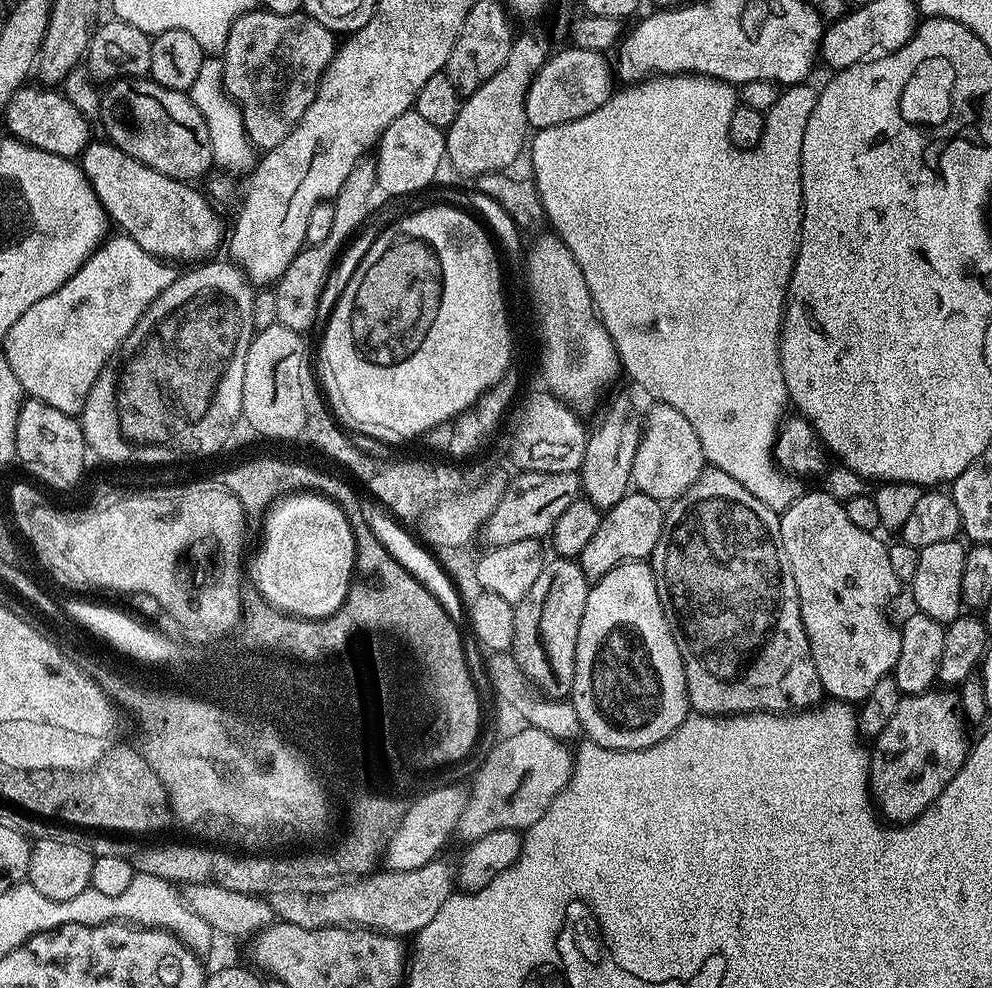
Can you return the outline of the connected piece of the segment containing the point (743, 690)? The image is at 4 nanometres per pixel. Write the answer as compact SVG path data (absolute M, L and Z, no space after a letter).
M705 467L696 481L667 505L664 528L650 563L658 598L676 635L693 709L704 714L743 714L756 709L808 710L819 701L816 699L822 696L822 685L802 622L781 517L754 498L742 482L722 470Z

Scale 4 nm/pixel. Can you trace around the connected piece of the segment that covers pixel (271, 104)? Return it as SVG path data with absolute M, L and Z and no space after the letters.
M245 11L228 35L228 44L222 53L224 90L229 100L240 109L248 143L253 149L267 150L282 143L316 97L316 86L324 77L324 71L338 47L338 36L318 21L311 20L307 14L279 16L273 12L255 11Z

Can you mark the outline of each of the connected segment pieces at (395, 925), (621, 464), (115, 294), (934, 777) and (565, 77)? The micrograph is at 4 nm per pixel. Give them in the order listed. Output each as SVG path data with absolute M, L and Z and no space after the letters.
M434 858L423 866L411 868L408 871L396 871L396 876L390 875L384 870L384 880L376 880L376 884L368 884L368 892L364 892L365 906L360 905L353 909L349 919L363 927L369 927L375 931L387 932L389 935L410 936L415 935L431 922L441 907L448 900L454 890L454 870L440 858Z
M616 404L608 412L608 417L600 424L600 429L588 437L584 465L580 467L579 477L582 492L588 500L601 510L607 510L626 495L632 478L632 463L638 450L642 424L632 417L632 412L624 404Z
M113 235L107 243L97 248L56 293L34 302L34 306L30 306L30 310L26 310L26 314L22 314L22 318L18 318L18 322L14 322L14 326L10 326L8 333L2 337L2 358L10 370L14 370L21 389L31 399L54 406L54 410L79 413L84 407L85 396L94 386L104 365L115 356L120 343L132 333L148 304L162 294L162 290L166 290L165 261L146 254L146 250L142 250L142 246L138 246L131 236L119 235Z
M951 691L913 692L901 699L898 710L894 710L894 718L885 724L879 733L880 741L876 744L876 756L870 760L870 788L873 793L881 792L884 797L878 800L878 808L883 819L888 822L908 822L920 816L929 804L933 804L942 794L945 786L958 774L958 770L966 762L970 751L970 740L964 733L965 717L957 697Z
M567 46L560 53L549 55L537 70L524 93L524 109L529 125L539 130L565 124L586 114L594 114L614 94L614 68L603 51L595 48Z

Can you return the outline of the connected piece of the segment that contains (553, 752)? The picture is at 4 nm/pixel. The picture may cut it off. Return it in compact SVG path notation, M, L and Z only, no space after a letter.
M524 726L521 732L513 734L509 740L504 740L484 760L484 765L476 772L476 781L470 785L470 795L467 797L466 821L468 820L468 838L476 839L489 832L510 832L527 830L544 811L554 802L556 795L562 791L572 776L574 763L573 753L568 752L569 745L557 740L551 734L541 729Z

